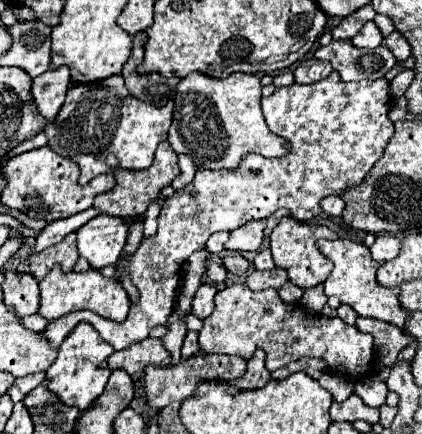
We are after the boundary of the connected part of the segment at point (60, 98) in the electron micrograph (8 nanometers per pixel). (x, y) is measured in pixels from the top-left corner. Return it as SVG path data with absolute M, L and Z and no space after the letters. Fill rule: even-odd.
M66 68L46 70L42 76L34 78L32 96L34 96L34 102L40 110L40 114L48 122L56 120L56 116L64 104L68 86L70 86L70 72L66 72Z

